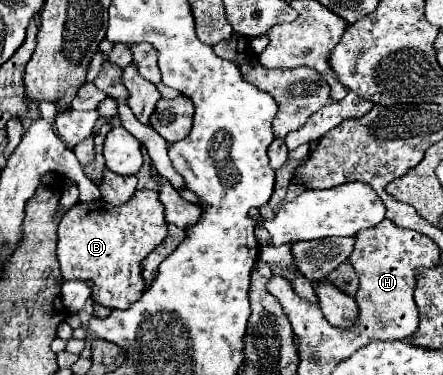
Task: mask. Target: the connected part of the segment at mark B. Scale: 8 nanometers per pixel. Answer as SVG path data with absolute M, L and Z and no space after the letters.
M137 190L127 204L111 206L103 200L97 202L77 202L59 224L57 258L61 260L61 274L65 280L91 280L93 282L93 302L105 308L125 310L129 304L137 302L147 284L143 284L143 260L167 238L167 222L163 214L163 204L159 194L153 190Z

